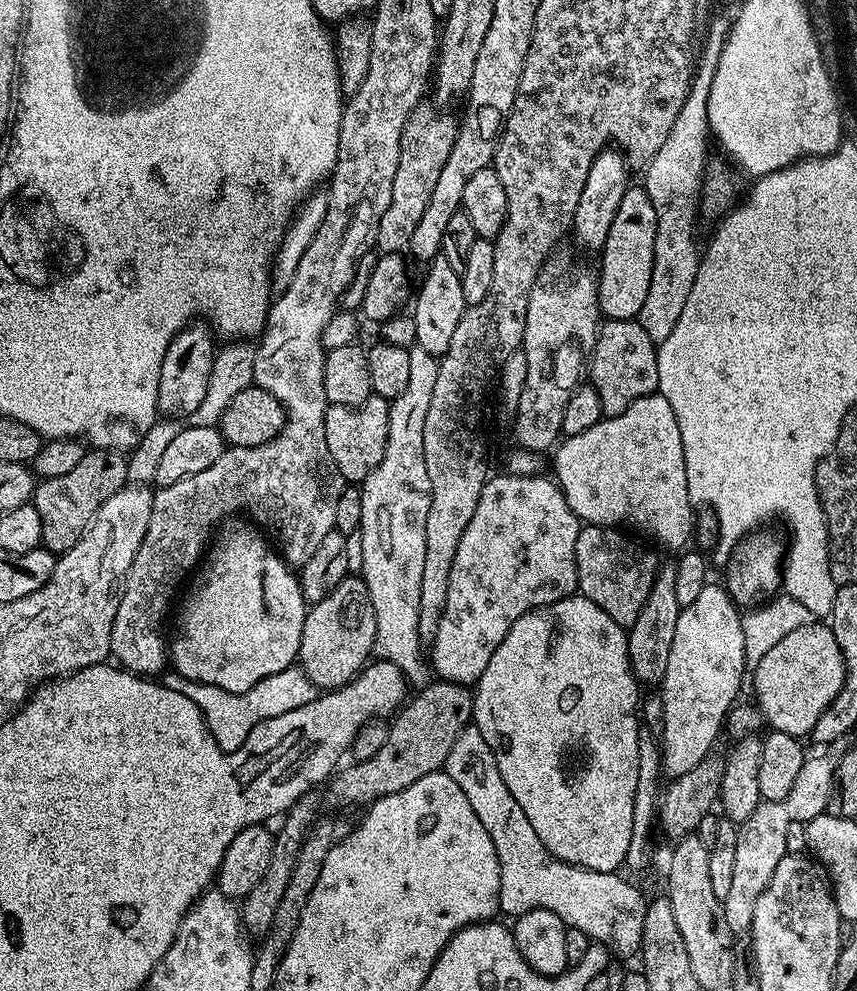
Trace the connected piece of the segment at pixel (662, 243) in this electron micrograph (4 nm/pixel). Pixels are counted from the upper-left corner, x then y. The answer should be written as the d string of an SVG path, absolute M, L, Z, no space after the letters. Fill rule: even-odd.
M720 16L711 21L708 30L708 38L706 40L706 46L704 48L704 54L699 55L698 61L695 63L694 77L692 79L692 89L688 91L688 97L686 102L682 102L682 110L678 110L678 118L674 118L674 127L670 129L670 138L666 138L666 142L662 142L662 150L658 150L658 154L654 154L654 158L643 169L642 175L644 175L644 181L642 181L642 187L645 192L648 193L650 202L654 202L654 214L656 215L656 233L654 234L654 262L652 263L652 273L650 274L650 290L646 294L646 302L642 302L642 310L639 314L639 322L642 326L642 330L646 330L646 334L650 334L650 338L656 345L660 345L664 339L669 336L674 326L678 326L678 318L682 314L683 308L686 307L686 297L690 295L690 286L694 286L694 278L698 274L698 266L700 265L700 257L702 255L702 244L696 241L696 216L700 212L700 190L704 187L704 174L710 163L710 155L708 156L708 140L710 144L710 133L708 131L708 103L710 102L710 86L714 86L714 74L718 70L718 58L722 54L724 49L724 43L728 37L728 31L732 28L733 17Z

